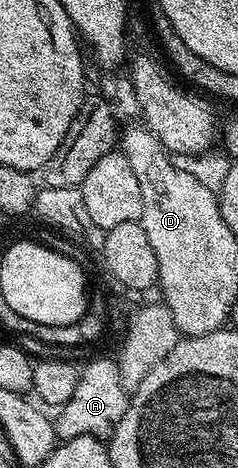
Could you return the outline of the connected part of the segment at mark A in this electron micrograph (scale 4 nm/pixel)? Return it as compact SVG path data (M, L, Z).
M111 358L92 359L88 364L83 364L80 367L80 380L78 386L74 388L74 394L70 401L66 401L63 407L59 408L57 415L60 416L55 416L57 440L63 441L83 435L111 436L118 421L122 421L126 413L129 398L130 393L122 385L120 371Z

